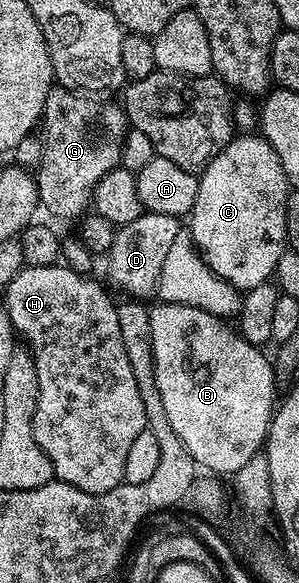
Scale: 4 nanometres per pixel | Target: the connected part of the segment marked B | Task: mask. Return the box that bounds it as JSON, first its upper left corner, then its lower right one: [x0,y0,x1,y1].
[150,302,275,476]

